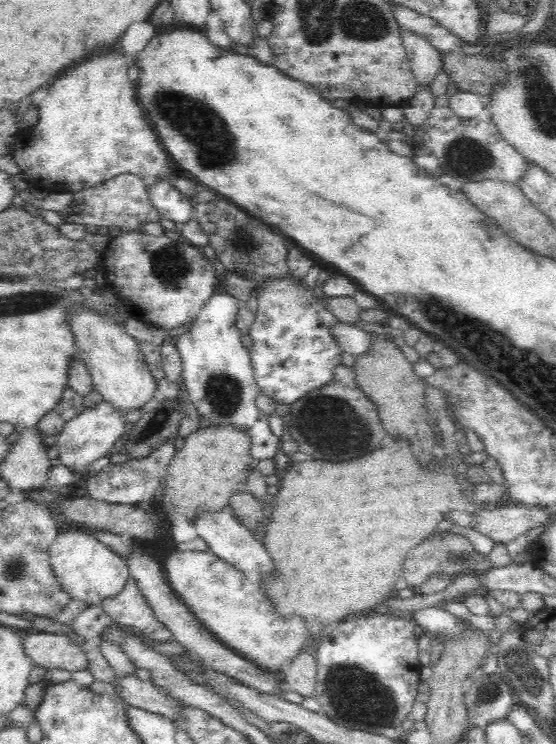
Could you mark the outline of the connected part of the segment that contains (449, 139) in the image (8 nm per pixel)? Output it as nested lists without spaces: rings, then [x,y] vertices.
[[[446,93],[435,97],[432,112],[424,124],[415,127],[411,141],[414,156],[438,156],[444,152],[444,162],[440,162],[440,168],[460,184],[492,179],[519,186],[519,180],[528,168],[528,160],[502,138],[498,127],[492,123],[490,111],[485,110],[476,119],[458,118],[449,107]]]

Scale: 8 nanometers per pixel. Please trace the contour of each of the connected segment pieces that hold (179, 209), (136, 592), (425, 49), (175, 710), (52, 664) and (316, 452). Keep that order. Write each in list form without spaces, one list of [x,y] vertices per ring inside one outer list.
[[[162,176],[148,187],[148,197],[162,219],[185,224],[193,216],[194,201],[176,190]]]
[[[130,576],[115,597],[103,600],[100,605],[112,622],[132,633],[146,634],[156,642],[172,640],[170,630],[155,617],[152,607]]]
[[[412,31],[404,33],[401,39],[407,52],[412,75],[416,79],[416,90],[421,86],[428,87],[442,67],[439,50],[436,50],[436,47],[422,35],[414,34]]]
[[[136,675],[120,677],[112,684],[117,686],[116,694],[126,706],[136,707],[150,713],[170,719],[175,725],[181,724],[181,706],[176,701],[170,701],[153,686],[149,680],[139,680]]]
[[[30,631],[23,639],[24,652],[33,665],[71,673],[88,669],[88,657],[80,642],[72,642],[68,635]]]
[[[344,364],[336,366],[334,376],[328,384],[299,398],[296,404],[291,406],[294,412],[292,416],[298,416],[298,420],[304,424],[285,422],[285,430],[299,446],[299,451],[311,459],[342,462],[342,460],[360,458],[380,448],[380,442],[386,436],[386,430],[380,426],[376,405],[358,386],[354,369]]]

